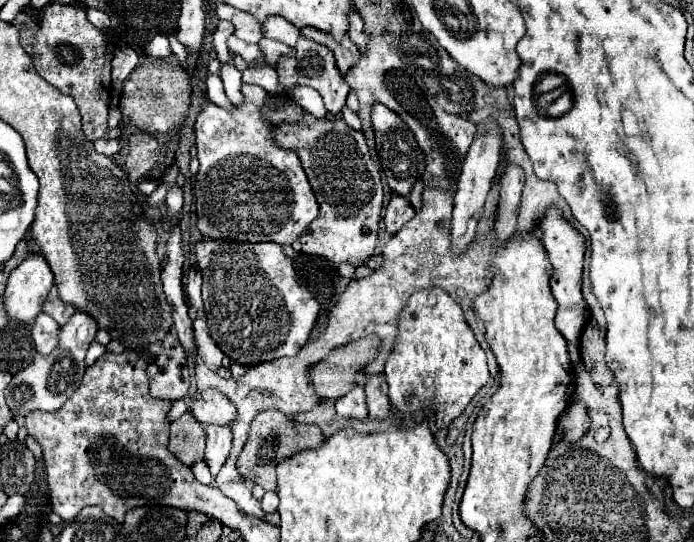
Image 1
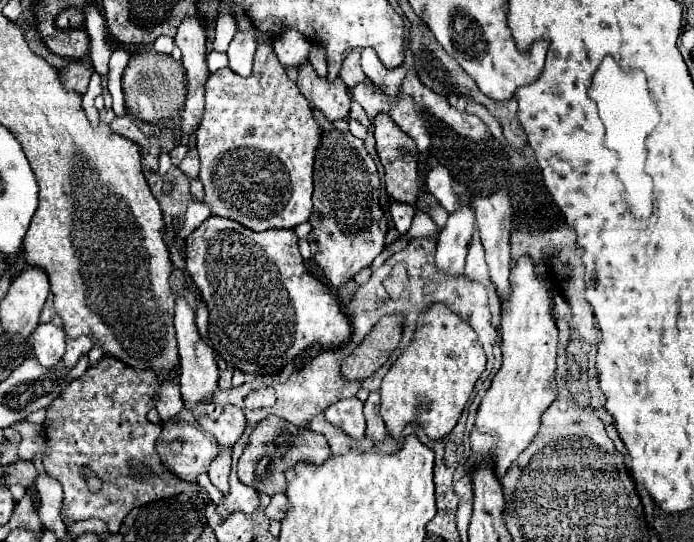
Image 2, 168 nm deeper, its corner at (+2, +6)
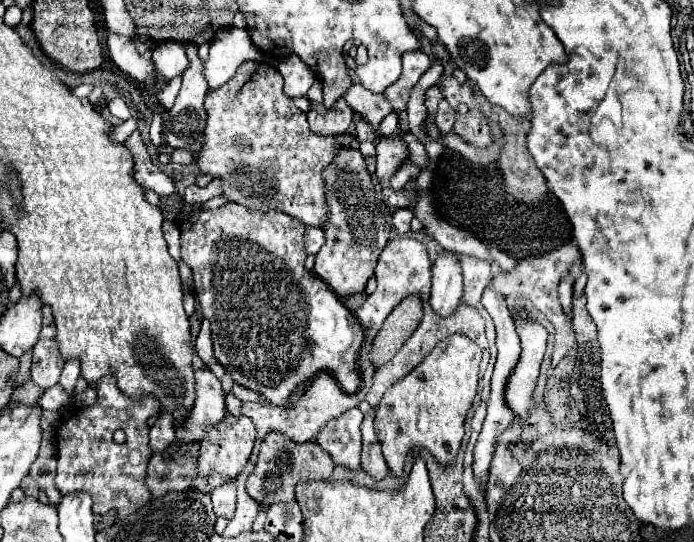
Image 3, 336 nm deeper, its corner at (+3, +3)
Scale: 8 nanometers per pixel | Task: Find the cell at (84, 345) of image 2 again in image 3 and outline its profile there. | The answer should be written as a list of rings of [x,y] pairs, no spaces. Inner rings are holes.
[[[66,361],[64,371],[60,375],[60,385],[66,391],[70,391],[70,397],[72,397],[72,391],[74,391],[74,385],[76,385],[78,375],[80,375],[80,361]]]

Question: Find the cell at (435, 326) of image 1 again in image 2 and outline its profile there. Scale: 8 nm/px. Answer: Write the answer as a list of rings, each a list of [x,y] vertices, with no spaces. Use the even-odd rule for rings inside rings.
[[[435,304],[417,320],[413,342],[395,360],[381,384],[381,418],[397,440],[405,424],[419,424],[433,440],[443,440],[455,428],[479,374],[485,370],[485,352],[475,330],[445,304]]]

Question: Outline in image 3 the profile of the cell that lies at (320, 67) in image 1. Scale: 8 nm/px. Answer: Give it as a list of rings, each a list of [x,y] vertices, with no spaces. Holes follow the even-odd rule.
[[[338,99],[332,109],[326,109],[324,105],[316,105],[316,103],[310,103],[310,107],[312,109],[306,113],[308,123],[312,131],[318,131],[320,135],[346,133],[354,117],[354,111],[348,107],[344,99]]]

